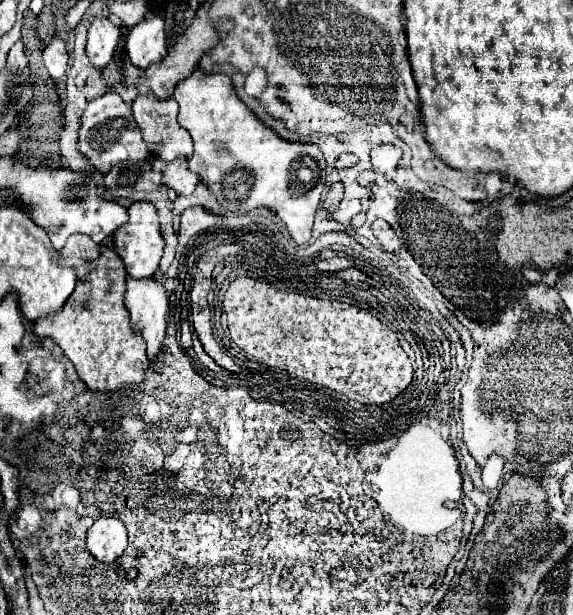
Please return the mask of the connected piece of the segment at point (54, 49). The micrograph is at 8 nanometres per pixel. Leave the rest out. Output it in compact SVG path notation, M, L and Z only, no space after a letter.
M56 35L50 41L50 45L44 49L42 57L44 57L44 65L46 65L48 73L52 75L52 79L60 79L66 73L68 53L66 53L66 43L60 39L60 35Z

